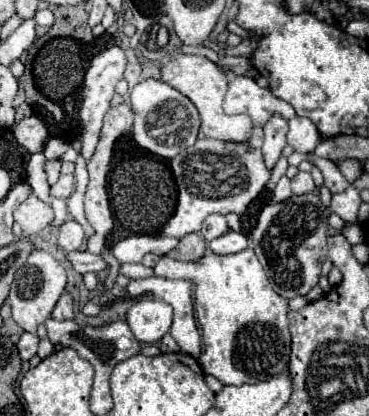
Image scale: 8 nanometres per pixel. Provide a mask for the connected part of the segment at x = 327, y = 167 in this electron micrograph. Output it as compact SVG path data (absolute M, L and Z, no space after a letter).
M313 152L307 154L307 160L309 160L311 164L315 164L315 166L323 172L323 176L325 176L325 186L327 186L331 192L343 192L343 190L349 186L349 182L345 180L345 176L339 172L339 168L337 168L331 160L319 158L319 156L315 156Z

